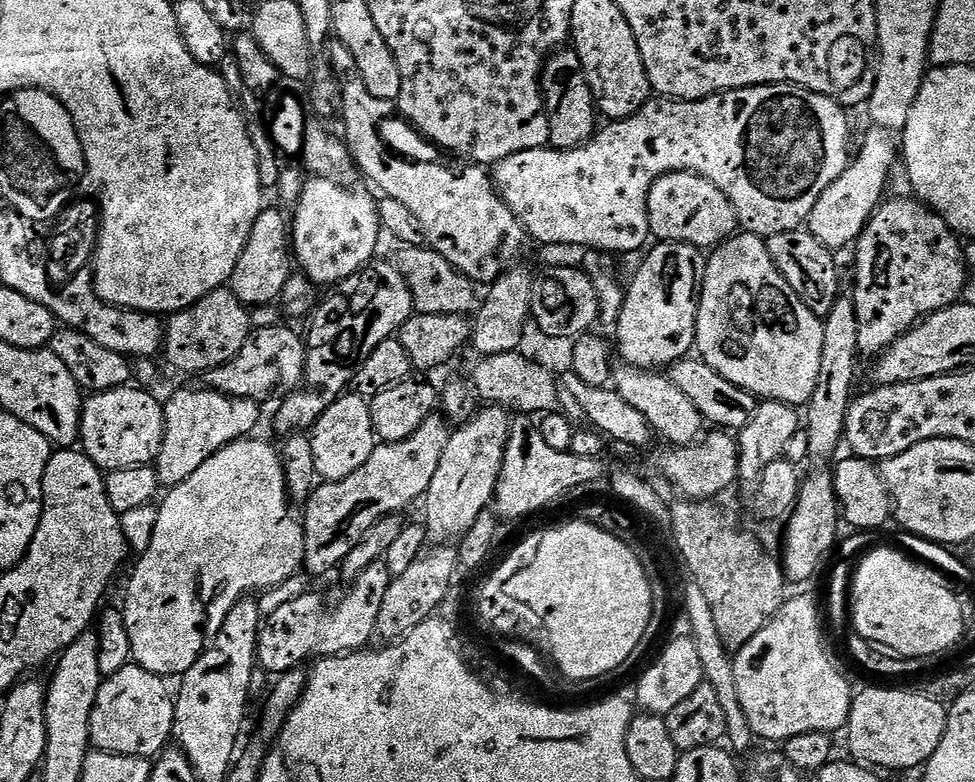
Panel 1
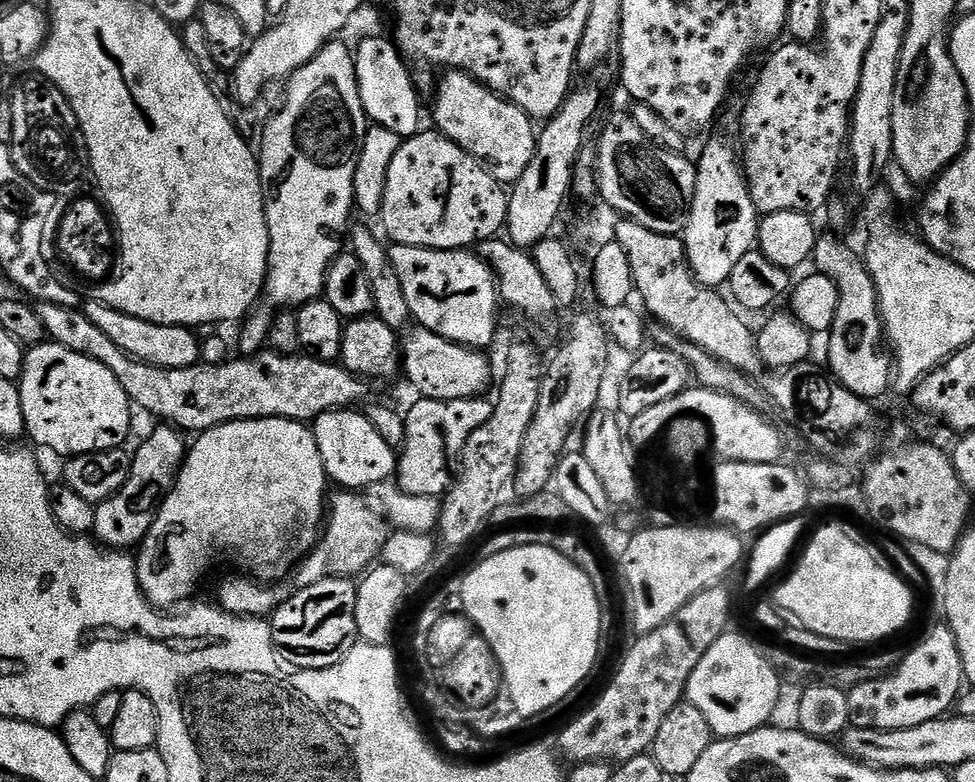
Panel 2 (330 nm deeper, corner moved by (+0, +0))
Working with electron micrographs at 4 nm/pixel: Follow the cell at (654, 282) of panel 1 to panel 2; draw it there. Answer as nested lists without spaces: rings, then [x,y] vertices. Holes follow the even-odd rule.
[[[728,140],[710,141],[696,164],[696,193],[692,203],[692,213],[682,233],[688,265],[692,267],[692,273],[696,275],[697,282],[705,284],[708,288],[723,289],[728,283],[730,274],[734,274],[734,266],[738,266],[738,261],[746,258],[746,254],[757,247],[760,221],[761,217],[752,201],[746,173],[738,159],[737,149],[735,152]]]

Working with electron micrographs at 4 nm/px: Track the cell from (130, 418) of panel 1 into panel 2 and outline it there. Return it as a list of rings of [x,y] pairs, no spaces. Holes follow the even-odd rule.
[[[45,342],[29,347],[24,354],[24,370],[18,377],[18,387],[27,439],[63,458],[119,448],[132,432],[134,405],[126,390],[122,390],[122,382],[118,382],[102,362],[94,362],[94,358],[86,358],[86,354],[74,354],[74,350],[66,350],[61,344]]]

